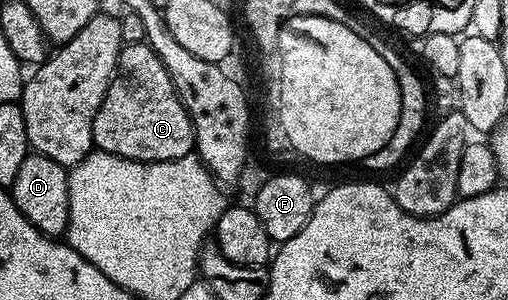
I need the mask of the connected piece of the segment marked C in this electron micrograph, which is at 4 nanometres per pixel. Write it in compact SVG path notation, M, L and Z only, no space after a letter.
M147 42L122 46L117 71L95 113L93 145L98 151L106 151L124 159L138 159L140 163L182 159L194 150L192 121L163 61Z

